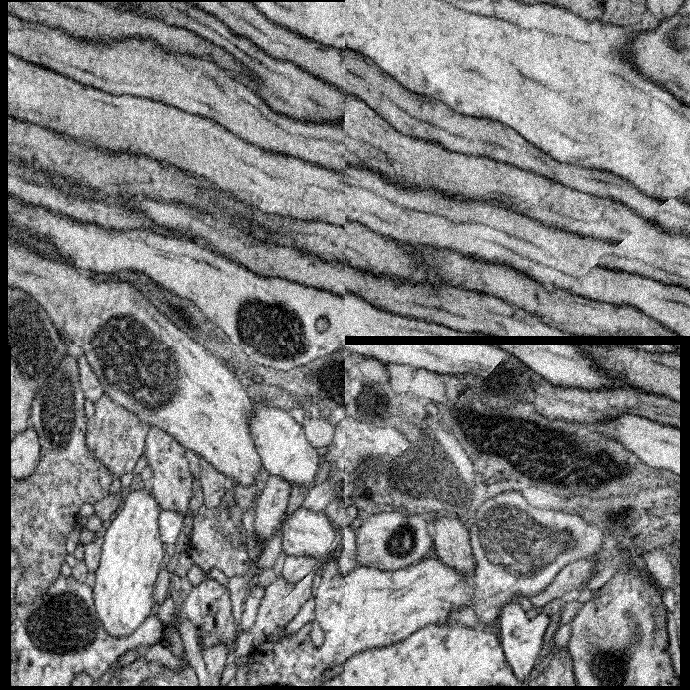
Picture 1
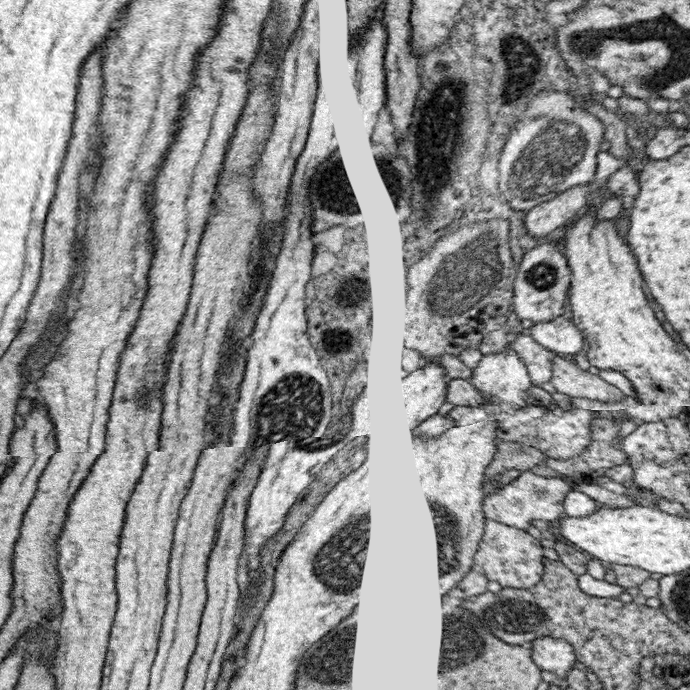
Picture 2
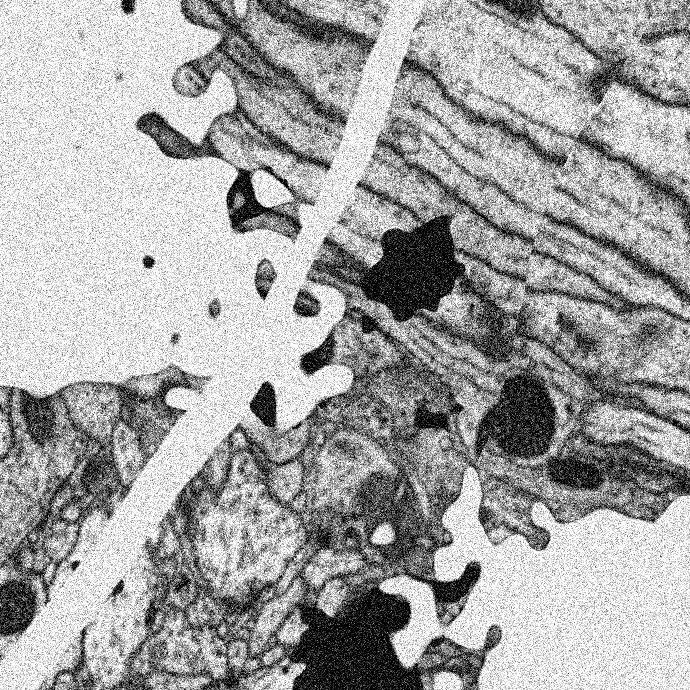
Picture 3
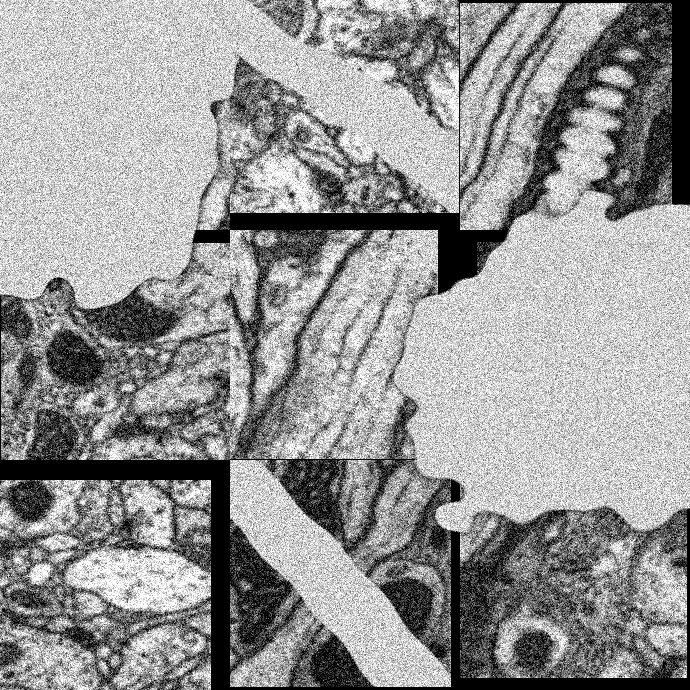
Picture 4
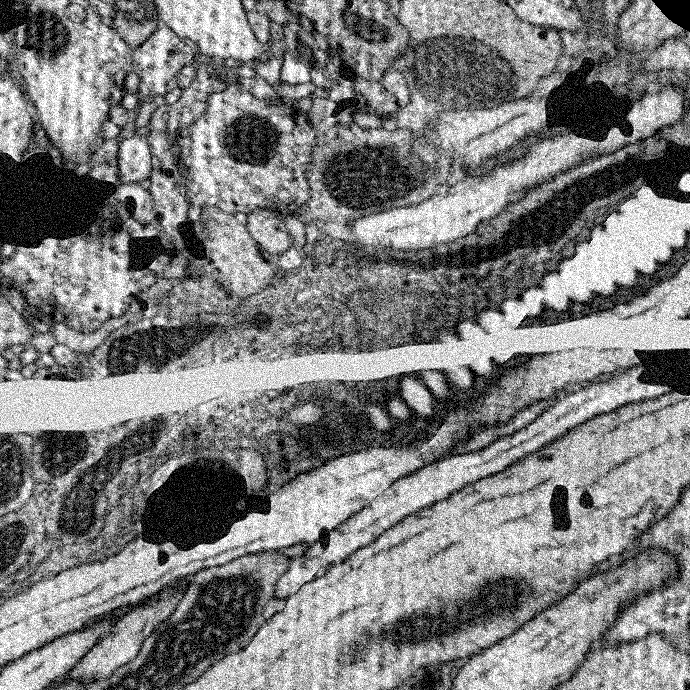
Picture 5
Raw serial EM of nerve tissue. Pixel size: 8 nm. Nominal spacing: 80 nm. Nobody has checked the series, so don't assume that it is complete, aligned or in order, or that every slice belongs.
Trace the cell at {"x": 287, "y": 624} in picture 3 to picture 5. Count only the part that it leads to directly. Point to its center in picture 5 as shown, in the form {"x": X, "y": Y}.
{"x": 134, "y": 164}

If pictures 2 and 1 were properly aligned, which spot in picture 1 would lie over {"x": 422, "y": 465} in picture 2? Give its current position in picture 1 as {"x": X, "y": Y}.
{"x": 202, "y": 384}

